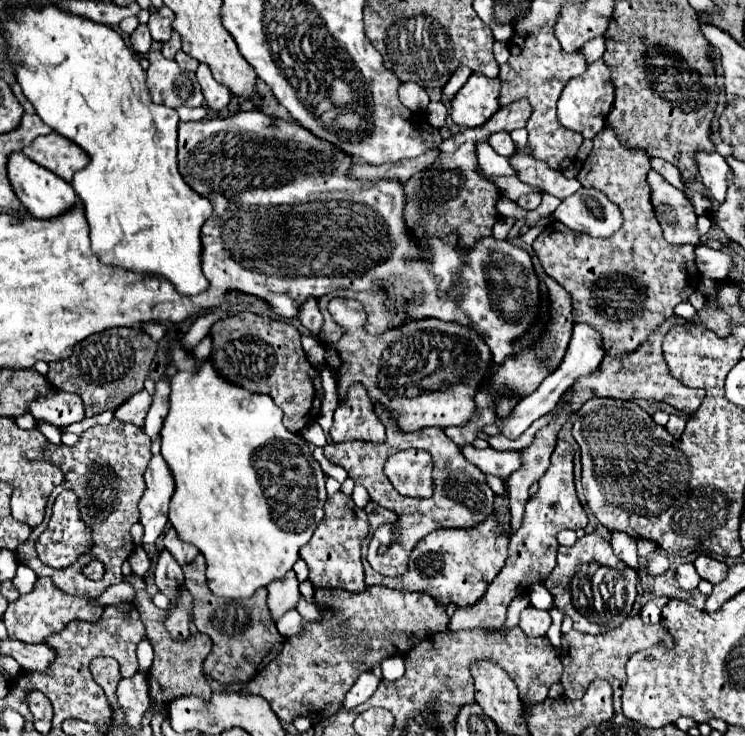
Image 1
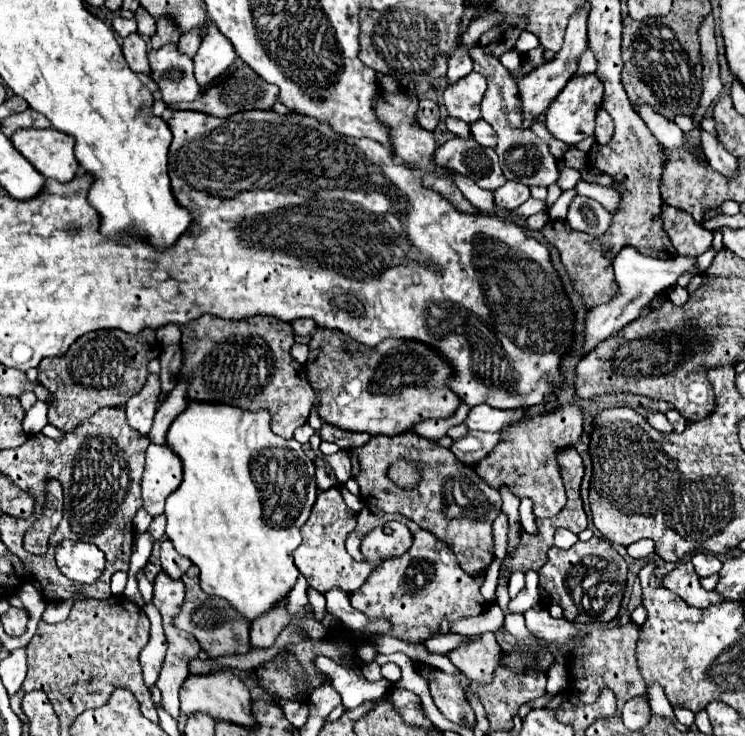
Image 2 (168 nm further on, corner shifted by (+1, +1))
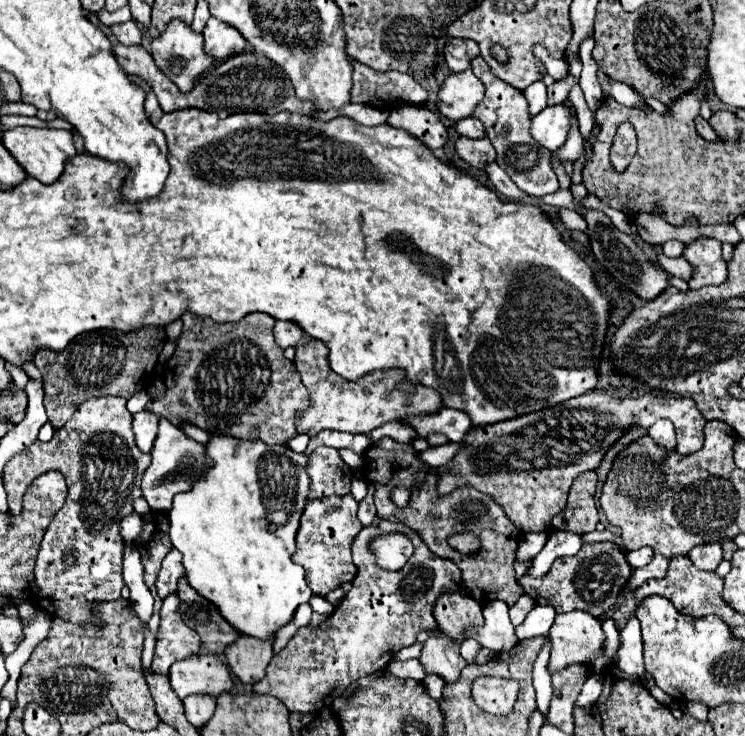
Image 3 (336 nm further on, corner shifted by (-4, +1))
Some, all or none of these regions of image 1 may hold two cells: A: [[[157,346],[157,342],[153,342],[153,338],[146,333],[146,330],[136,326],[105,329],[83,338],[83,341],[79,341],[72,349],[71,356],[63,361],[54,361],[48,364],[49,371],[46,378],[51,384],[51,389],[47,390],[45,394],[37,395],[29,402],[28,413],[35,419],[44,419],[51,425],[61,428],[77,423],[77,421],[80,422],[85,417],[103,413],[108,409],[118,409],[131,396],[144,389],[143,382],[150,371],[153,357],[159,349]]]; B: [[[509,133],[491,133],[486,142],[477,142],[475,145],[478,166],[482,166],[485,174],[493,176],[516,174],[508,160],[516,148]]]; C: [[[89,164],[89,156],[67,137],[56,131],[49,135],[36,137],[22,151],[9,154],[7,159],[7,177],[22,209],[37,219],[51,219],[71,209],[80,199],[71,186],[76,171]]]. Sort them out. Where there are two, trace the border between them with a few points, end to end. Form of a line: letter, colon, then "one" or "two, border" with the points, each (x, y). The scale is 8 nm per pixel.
A: two, border (51, 386), (73, 392), (77, 395), (82, 401), (85, 416)
B: two, border (485, 142), (500, 155), (507, 158)
C: two, border (22, 151), (36, 163), (69, 183)

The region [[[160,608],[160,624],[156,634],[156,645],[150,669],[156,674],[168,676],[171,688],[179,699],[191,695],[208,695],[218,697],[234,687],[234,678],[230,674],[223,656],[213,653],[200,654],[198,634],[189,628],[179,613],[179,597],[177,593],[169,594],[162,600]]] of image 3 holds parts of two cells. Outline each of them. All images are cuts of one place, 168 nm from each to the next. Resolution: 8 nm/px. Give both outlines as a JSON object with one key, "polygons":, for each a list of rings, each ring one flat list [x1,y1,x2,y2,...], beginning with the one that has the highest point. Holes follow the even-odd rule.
{"polygons":[[[177,593,169,594,162,602,157,642,150,669,156,674,168,676,170,666,178,660,198,654,202,642,198,634,183,622]],[[208,652,175,662,169,668,168,680,179,699,191,695,218,697,234,687,223,656]]]}

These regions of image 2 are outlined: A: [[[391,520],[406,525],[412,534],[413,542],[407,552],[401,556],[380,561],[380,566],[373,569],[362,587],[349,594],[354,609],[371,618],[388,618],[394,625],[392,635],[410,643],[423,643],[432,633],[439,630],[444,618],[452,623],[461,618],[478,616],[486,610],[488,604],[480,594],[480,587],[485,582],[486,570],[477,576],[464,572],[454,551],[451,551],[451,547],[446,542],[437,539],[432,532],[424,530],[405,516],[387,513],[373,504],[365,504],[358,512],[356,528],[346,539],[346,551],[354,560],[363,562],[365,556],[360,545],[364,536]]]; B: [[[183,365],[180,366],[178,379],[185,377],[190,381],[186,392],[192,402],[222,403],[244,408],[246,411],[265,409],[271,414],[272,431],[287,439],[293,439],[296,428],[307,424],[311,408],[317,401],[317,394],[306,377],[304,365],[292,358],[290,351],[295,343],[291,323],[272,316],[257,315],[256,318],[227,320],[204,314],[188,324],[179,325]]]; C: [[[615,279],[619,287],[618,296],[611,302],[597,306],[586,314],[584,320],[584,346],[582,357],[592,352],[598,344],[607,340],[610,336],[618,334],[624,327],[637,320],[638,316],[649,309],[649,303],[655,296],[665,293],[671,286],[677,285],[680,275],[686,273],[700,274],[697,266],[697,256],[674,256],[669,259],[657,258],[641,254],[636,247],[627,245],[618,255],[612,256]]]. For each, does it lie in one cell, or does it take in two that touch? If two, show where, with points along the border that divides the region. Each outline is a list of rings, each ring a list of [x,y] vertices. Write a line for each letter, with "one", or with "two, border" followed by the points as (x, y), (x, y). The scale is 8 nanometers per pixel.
A: one
B: one
C: one

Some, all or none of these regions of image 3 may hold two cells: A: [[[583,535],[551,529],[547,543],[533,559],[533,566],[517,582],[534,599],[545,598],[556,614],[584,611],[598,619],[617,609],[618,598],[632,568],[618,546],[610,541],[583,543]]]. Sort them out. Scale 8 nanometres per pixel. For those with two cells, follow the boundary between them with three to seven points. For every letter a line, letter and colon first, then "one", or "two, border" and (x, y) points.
A: two, border (583, 543), (573, 555), (558, 556), (543, 575), (526, 575)

